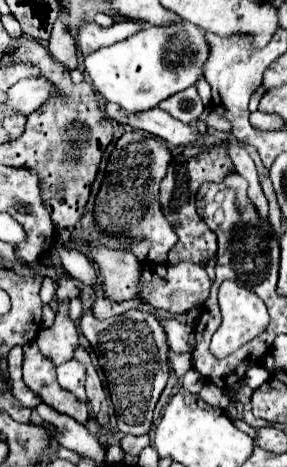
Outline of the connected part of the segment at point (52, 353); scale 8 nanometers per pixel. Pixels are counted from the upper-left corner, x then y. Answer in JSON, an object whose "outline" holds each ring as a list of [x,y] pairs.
{"outline":[[[57,300],[55,324],[49,330],[39,330],[35,342],[55,366],[73,358],[73,352],[79,348],[79,332],[69,318],[69,300]]]}

